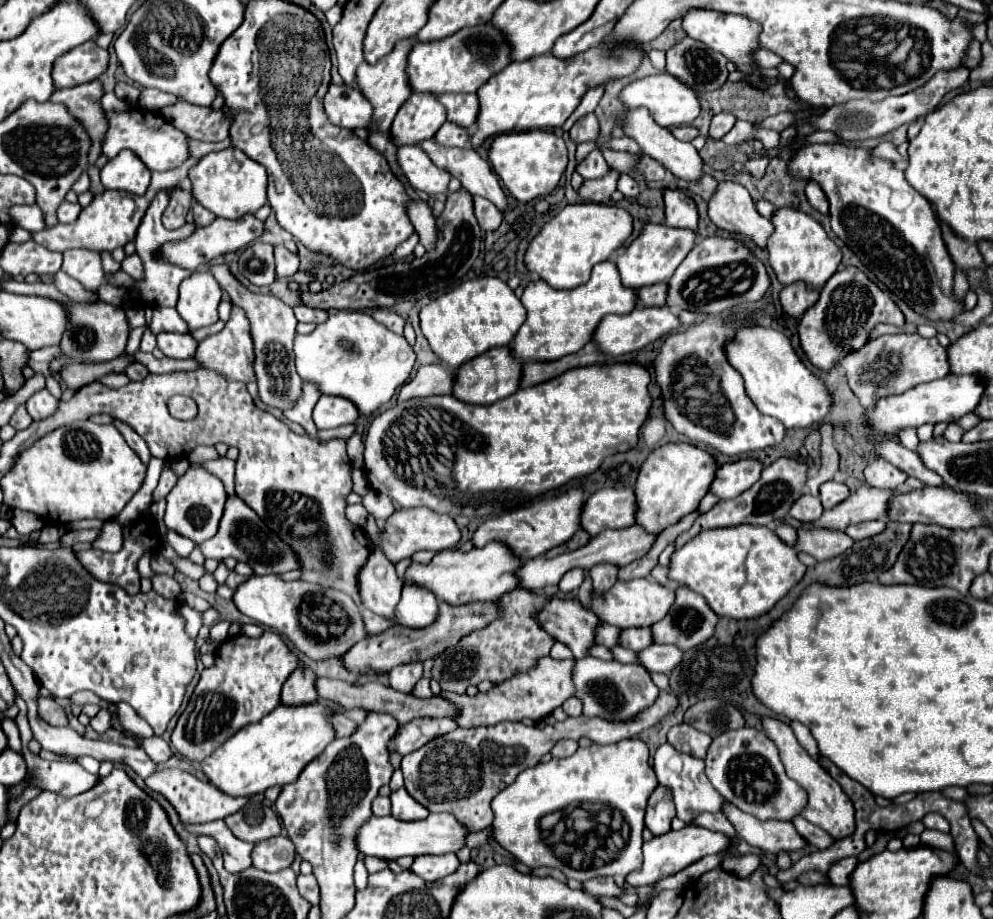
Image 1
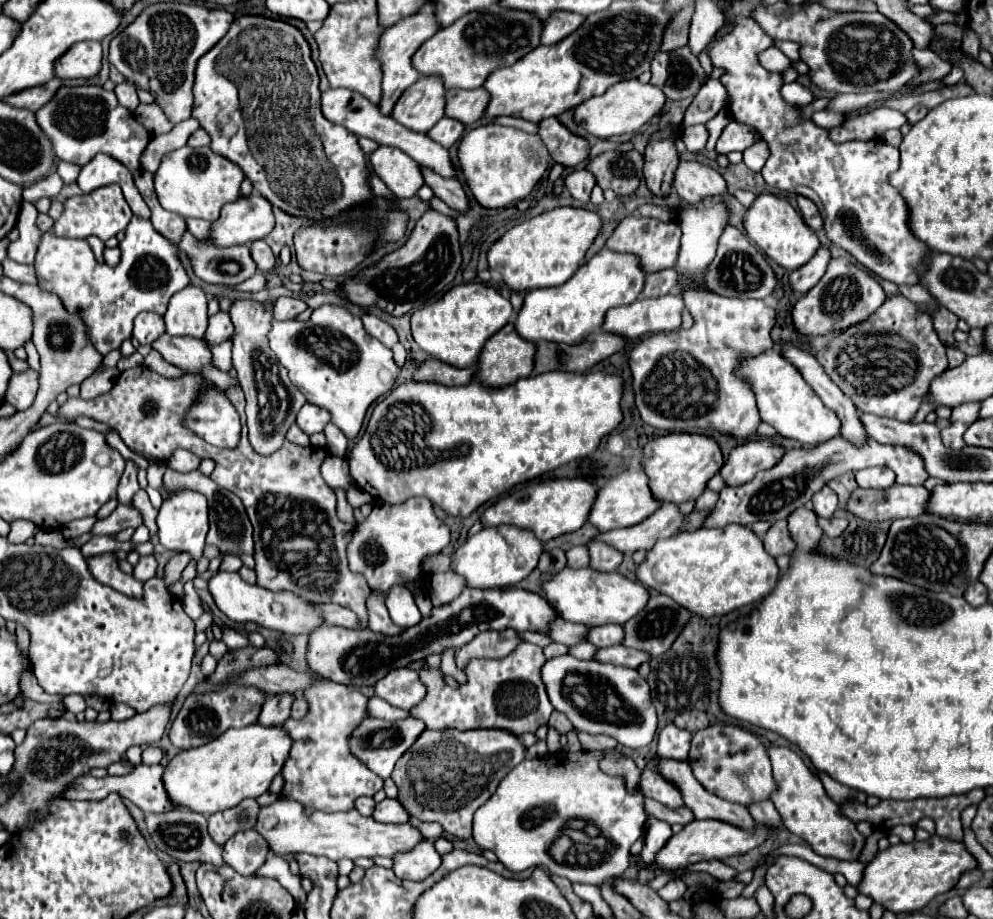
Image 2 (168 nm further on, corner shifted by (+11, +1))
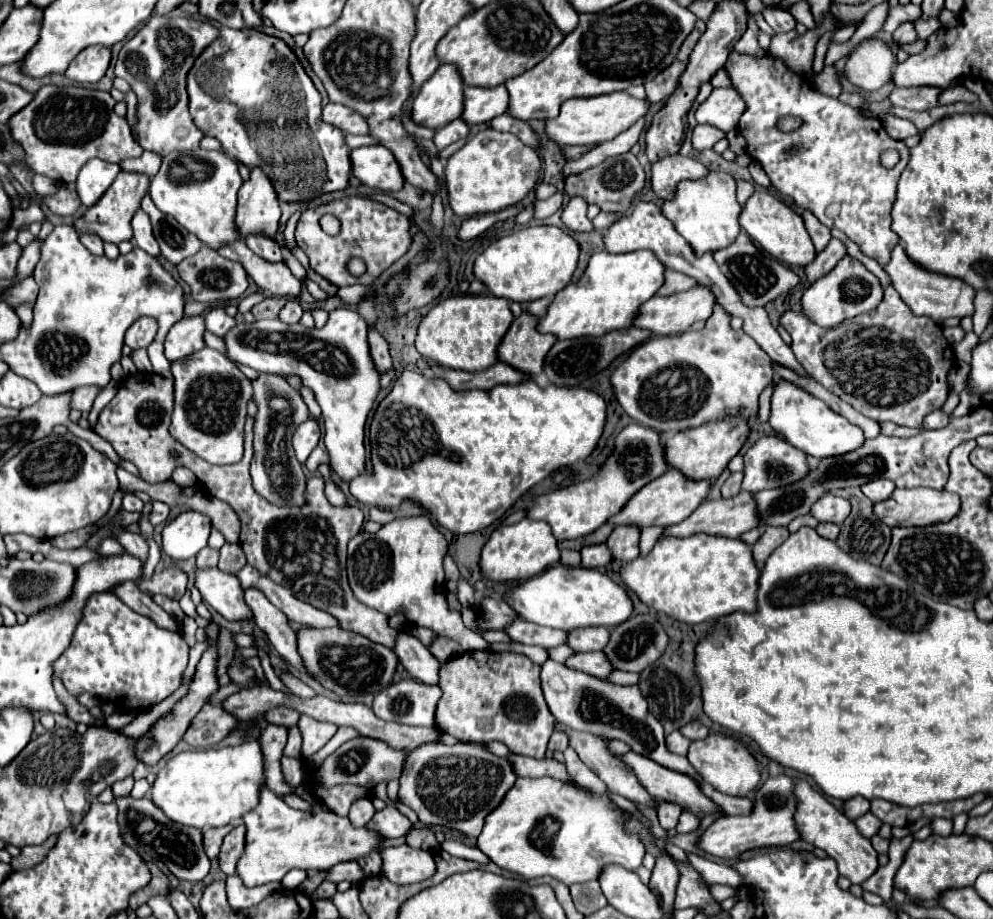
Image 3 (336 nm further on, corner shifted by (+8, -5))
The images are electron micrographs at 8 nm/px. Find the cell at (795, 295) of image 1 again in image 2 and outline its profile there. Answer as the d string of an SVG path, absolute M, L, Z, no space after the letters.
M820 247L806 265L802 265L800 269L790 273L792 289L796 293L806 293L808 289L812 289L820 281L820 277L826 273L826 265L830 259L832 259L830 251L826 247Z

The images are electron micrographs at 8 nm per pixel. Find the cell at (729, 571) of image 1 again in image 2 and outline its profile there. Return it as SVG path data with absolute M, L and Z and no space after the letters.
M728 525L724 529L708 529L702 527L694 533L680 533L670 539L660 539L652 551L646 553L646 559L636 567L636 577L640 583L648 585L650 589L668 595L678 605L684 605L694 615L700 617L714 617L726 615L738 607L758 603L764 595L772 591L778 581L778 565L776 561L764 551L762 541L752 533L752 529L742 525Z

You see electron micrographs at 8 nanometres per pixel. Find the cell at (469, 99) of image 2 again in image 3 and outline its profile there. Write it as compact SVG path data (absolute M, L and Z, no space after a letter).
M505 85L493 89L479 89L479 87L465 87L463 89L463 115L461 119L471 125L481 125L491 121L493 117L507 111L509 95Z

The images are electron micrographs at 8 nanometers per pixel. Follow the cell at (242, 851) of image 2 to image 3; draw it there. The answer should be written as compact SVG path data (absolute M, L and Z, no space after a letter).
M237 823L237 827L223 839L217 859L225 875L235 875L235 863L239 861L239 855L243 855L243 839L245 839L245 827L241 823Z

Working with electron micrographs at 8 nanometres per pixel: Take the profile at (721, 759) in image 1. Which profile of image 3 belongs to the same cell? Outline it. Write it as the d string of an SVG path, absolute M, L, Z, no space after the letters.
M713 733L703 741L693 741L689 747L687 759L695 767L695 771L699 771L699 775L703 775L703 779L707 779L707 783L711 783L711 787L715 787L717 791L723 791L725 795L745 797L753 791L757 791L757 787L761 783L759 761L749 753L749 749L743 743L739 743L737 739L727 737L727 735Z

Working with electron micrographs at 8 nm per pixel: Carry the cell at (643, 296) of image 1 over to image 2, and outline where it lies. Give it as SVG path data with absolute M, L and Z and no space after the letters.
M662 269L662 271L650 273L646 277L646 285L644 285L642 297L668 295L672 291L672 287L676 287L676 283L678 283L678 273L674 269Z

